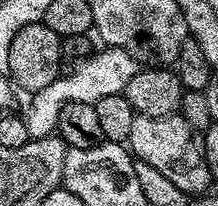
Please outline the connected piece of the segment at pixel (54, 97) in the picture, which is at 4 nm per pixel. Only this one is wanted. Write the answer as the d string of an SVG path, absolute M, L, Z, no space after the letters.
M104 46L97 49L92 57L79 63L69 72L61 73L54 84L46 84L37 94L31 95L27 100L28 114L23 115L24 123L28 125L29 139L49 137L57 129L59 110L71 102L95 103L104 96L123 94L126 84L141 70L141 63L137 62L131 54L122 48Z

